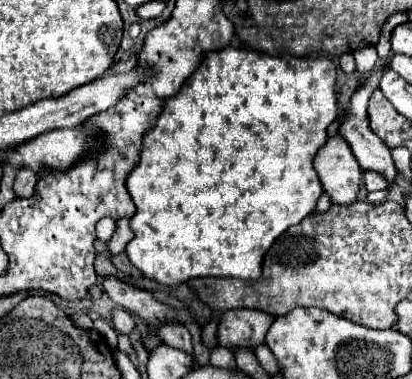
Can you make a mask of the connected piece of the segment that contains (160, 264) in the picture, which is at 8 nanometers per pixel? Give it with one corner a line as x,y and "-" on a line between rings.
222,48
204,54
196,72
188,78
184,88
164,100
162,112
156,118
156,124
144,132
142,136
142,150
140,160
134,170
128,174
126,188
136,204
136,214
130,218
130,228
134,230
134,238
126,246
128,260
146,276
154,278
164,286
178,286
190,278
242,278
242,280
256,280
260,276
262,258
266,248
290,226
298,224
306,216
310,216
316,208
318,198
322,196
322,184
314,170
314,156
320,146
328,140
326,128
338,118
338,96
336,96
336,66
330,58
294,58
292,54
284,56
268,56
258,54
252,50
240,48

